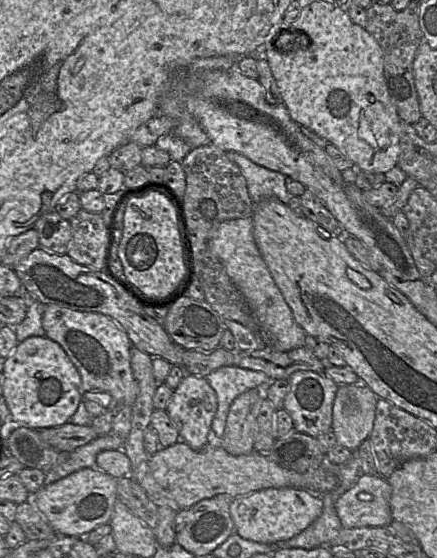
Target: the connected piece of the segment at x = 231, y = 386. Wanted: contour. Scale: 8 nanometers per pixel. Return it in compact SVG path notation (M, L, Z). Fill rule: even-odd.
M237 366L220 367L205 379L218 399L217 412L211 425L211 431L216 439L221 439L223 436L229 408L234 399L250 389L259 388L263 384L272 384L274 381L263 372Z

